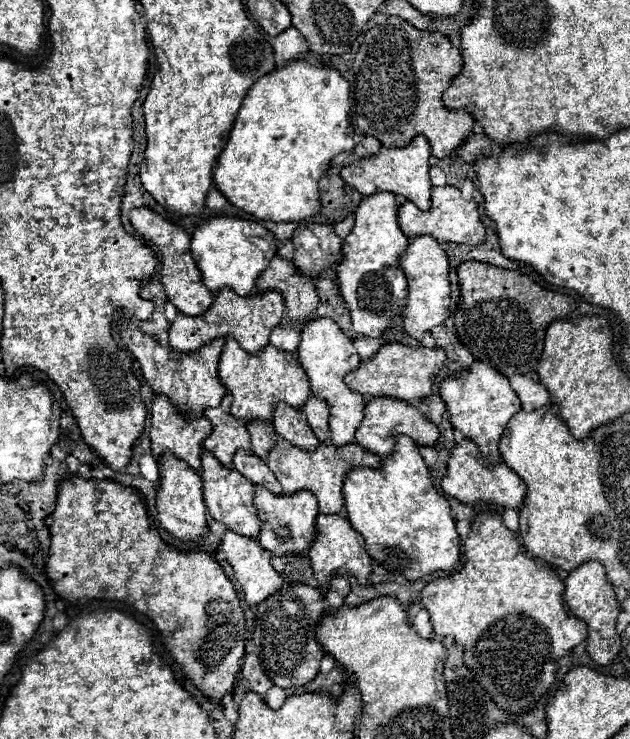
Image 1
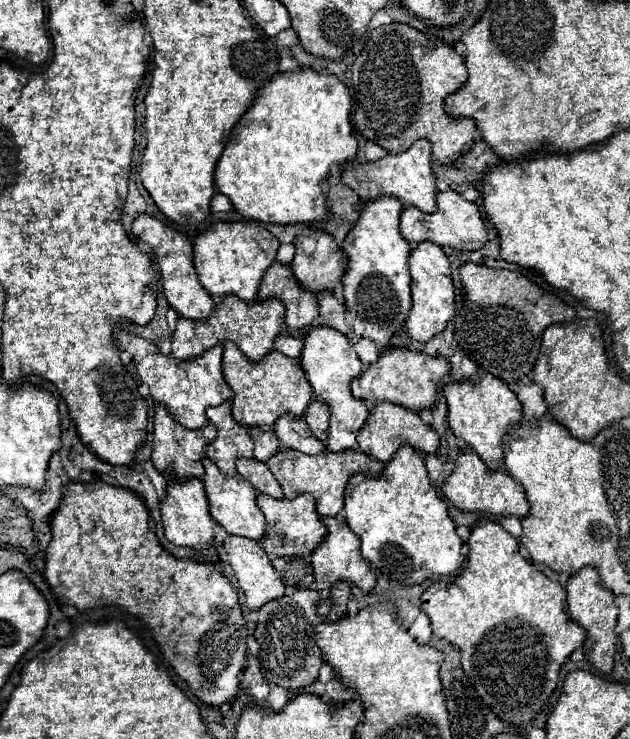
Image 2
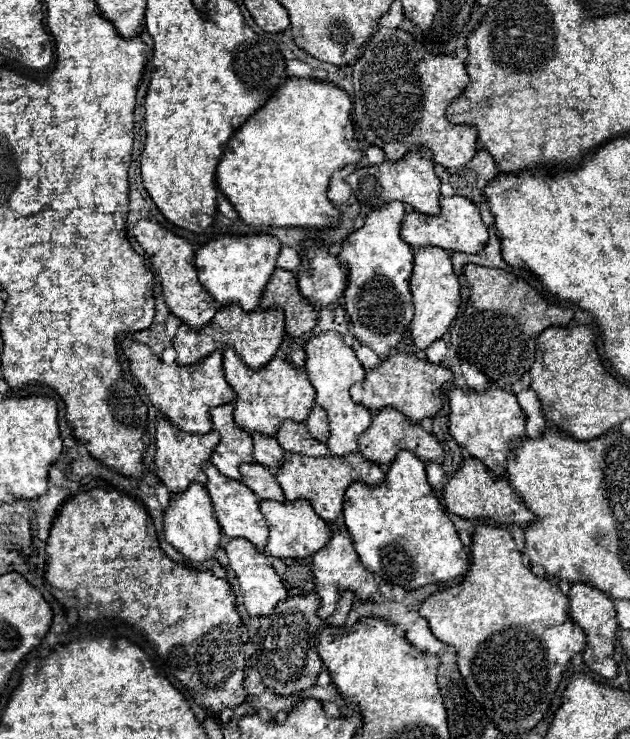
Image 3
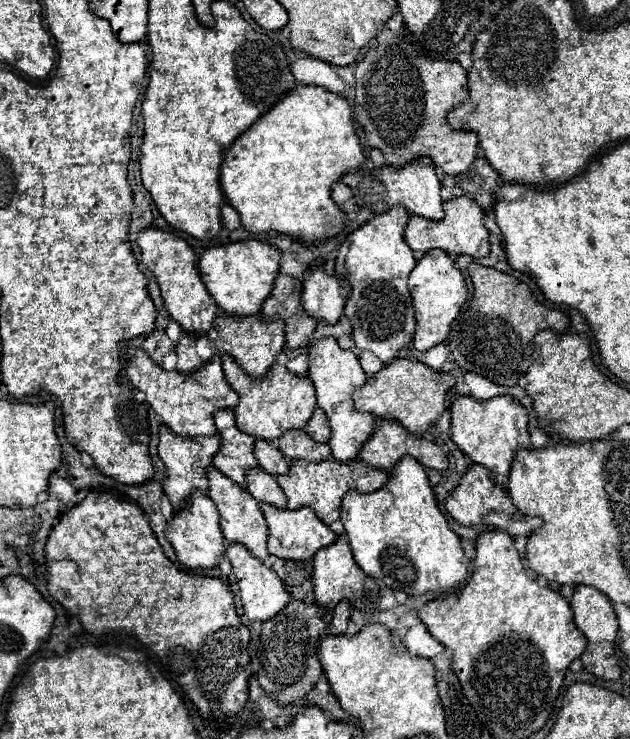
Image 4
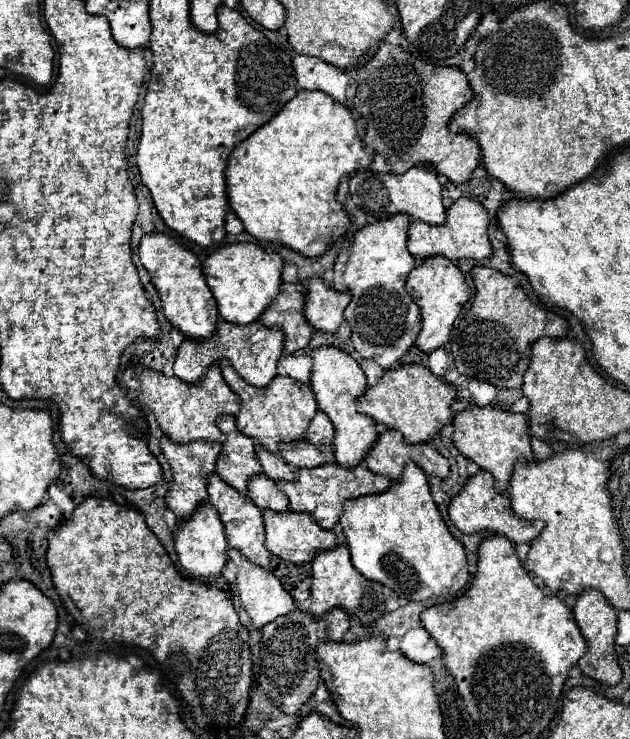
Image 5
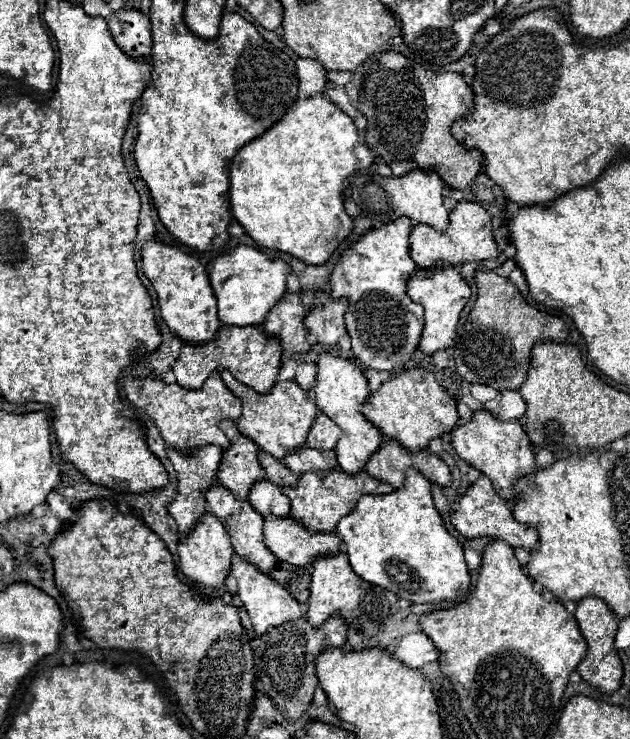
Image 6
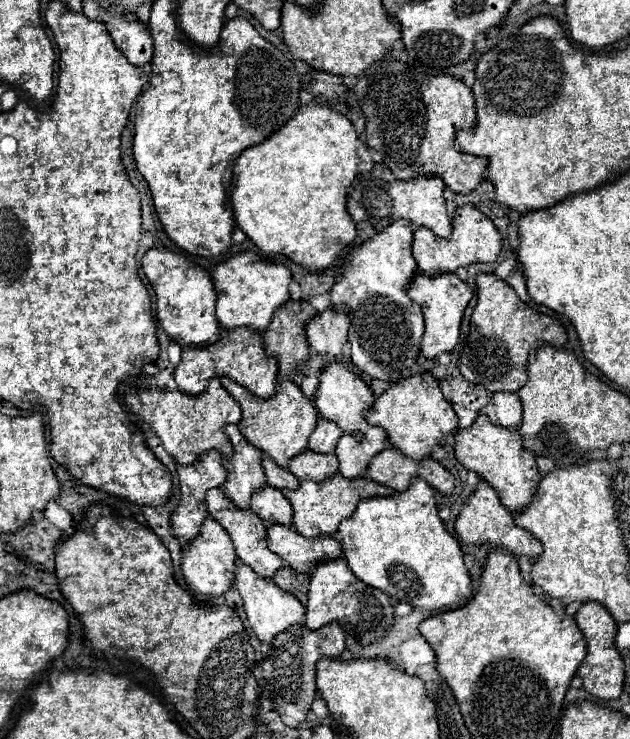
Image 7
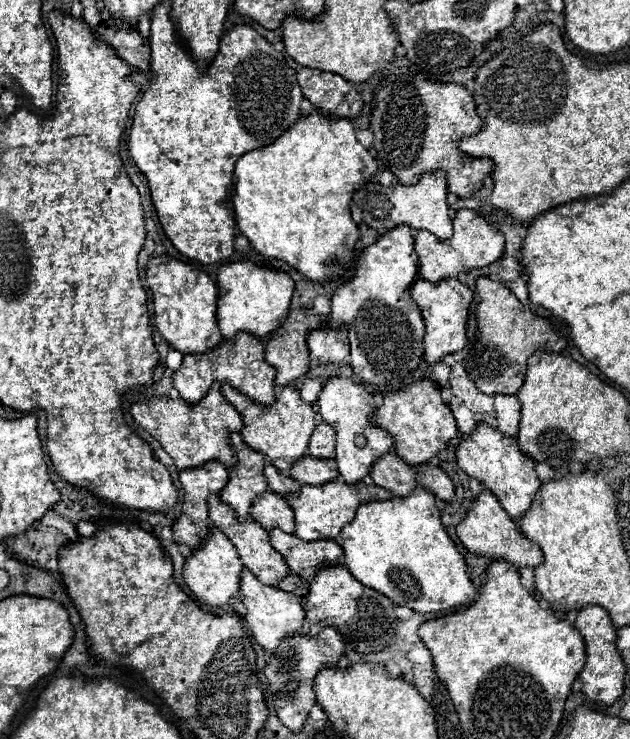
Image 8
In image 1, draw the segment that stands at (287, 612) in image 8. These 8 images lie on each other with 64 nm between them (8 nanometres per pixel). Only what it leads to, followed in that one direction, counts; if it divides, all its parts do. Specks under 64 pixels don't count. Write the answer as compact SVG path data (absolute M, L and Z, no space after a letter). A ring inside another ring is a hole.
M226 530L222 538L222 550L236 572L248 604L260 604L282 586L282 576L270 564L272 554L260 548L254 538Z

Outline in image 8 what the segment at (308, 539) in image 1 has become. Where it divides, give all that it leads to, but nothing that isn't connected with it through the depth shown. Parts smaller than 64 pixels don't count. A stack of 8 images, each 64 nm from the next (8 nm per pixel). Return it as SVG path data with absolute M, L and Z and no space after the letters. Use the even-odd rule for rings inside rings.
M270 530L270 544L284 556L290 570L306 580L312 580L320 568L338 562L342 556L342 546L338 546L334 540L300 542L300 538L294 534L284 534L282 530Z

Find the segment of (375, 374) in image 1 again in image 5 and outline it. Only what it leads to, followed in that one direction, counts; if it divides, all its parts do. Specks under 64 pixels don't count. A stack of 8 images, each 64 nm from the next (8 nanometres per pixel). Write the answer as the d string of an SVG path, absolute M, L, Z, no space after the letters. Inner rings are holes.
M402 364L396 370L384 372L384 376L378 380L376 386L366 388L364 394L356 400L356 408L360 414L372 416L378 424L402 432L406 442L418 444L430 440L442 426L452 422L454 400L456 400L454 384L434 376L428 368L420 364Z

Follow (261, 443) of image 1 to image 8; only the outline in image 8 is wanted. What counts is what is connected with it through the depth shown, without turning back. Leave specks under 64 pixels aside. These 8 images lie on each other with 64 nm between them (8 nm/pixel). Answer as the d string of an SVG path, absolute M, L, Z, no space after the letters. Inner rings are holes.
M266 462L264 466L264 476L268 480L270 490L276 494L290 494L300 490L300 484L290 474L280 474L280 470L276 470L276 466L272 466L270 462Z

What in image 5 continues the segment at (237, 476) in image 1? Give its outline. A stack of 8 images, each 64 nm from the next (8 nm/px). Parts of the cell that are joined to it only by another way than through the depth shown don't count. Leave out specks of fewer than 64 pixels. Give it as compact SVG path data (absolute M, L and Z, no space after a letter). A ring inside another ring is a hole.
M212 474L208 478L208 502L218 510L220 520L224 524L224 532L226 538L230 542L230 548L240 550L248 560L260 564L260 566L268 566L272 560L272 554L264 548L264 522L262 522L262 510L248 498L238 494L238 490L232 490L232 486L228 486L218 474Z

